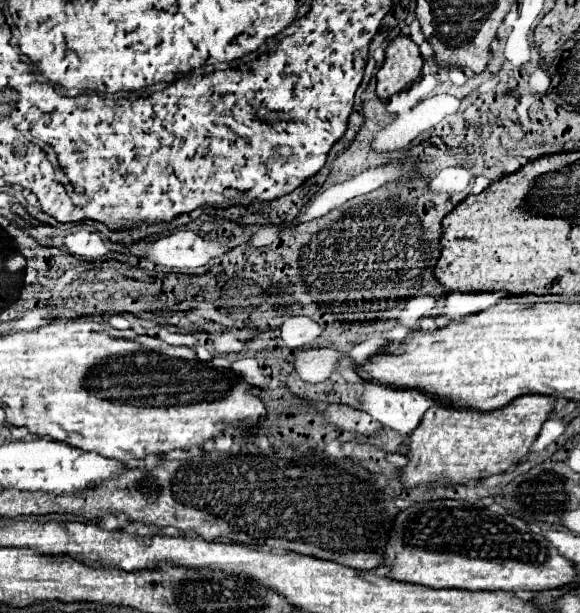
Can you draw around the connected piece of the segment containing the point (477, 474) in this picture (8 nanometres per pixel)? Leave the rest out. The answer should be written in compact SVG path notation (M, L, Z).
M520 396L500 410L472 410L456 408L444 402L436 402L408 436L406 466L400 468L400 482L404 488L422 484L446 482L452 486L466 484L470 480L484 480L494 474L506 472L528 454L530 444L536 440L542 422L554 408L554 398L548 396Z

